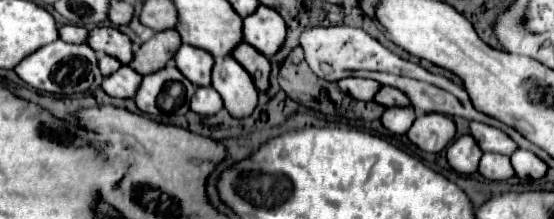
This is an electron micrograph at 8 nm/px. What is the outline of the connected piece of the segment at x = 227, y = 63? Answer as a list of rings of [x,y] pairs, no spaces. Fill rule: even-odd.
[[[222,58],[212,68],[212,86],[234,118],[250,116],[258,104],[258,92],[248,72],[232,58]]]

